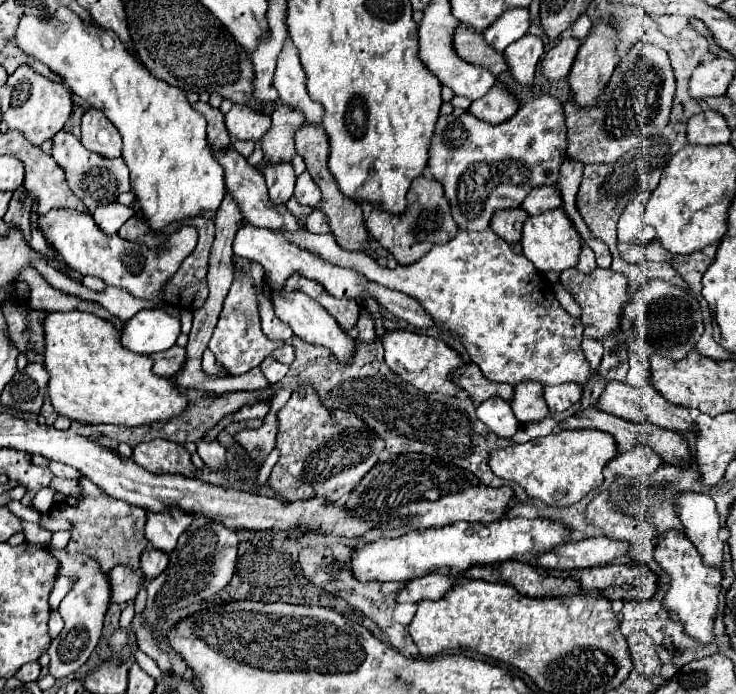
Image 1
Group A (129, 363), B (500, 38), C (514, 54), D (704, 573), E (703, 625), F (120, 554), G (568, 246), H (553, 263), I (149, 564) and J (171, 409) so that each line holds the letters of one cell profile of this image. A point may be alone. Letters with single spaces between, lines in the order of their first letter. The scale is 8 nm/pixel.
A J
B
C
D E
F
G H
I

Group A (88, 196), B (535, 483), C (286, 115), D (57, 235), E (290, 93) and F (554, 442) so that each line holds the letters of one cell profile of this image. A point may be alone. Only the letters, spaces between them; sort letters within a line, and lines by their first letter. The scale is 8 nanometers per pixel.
A
B F
C
D
E

